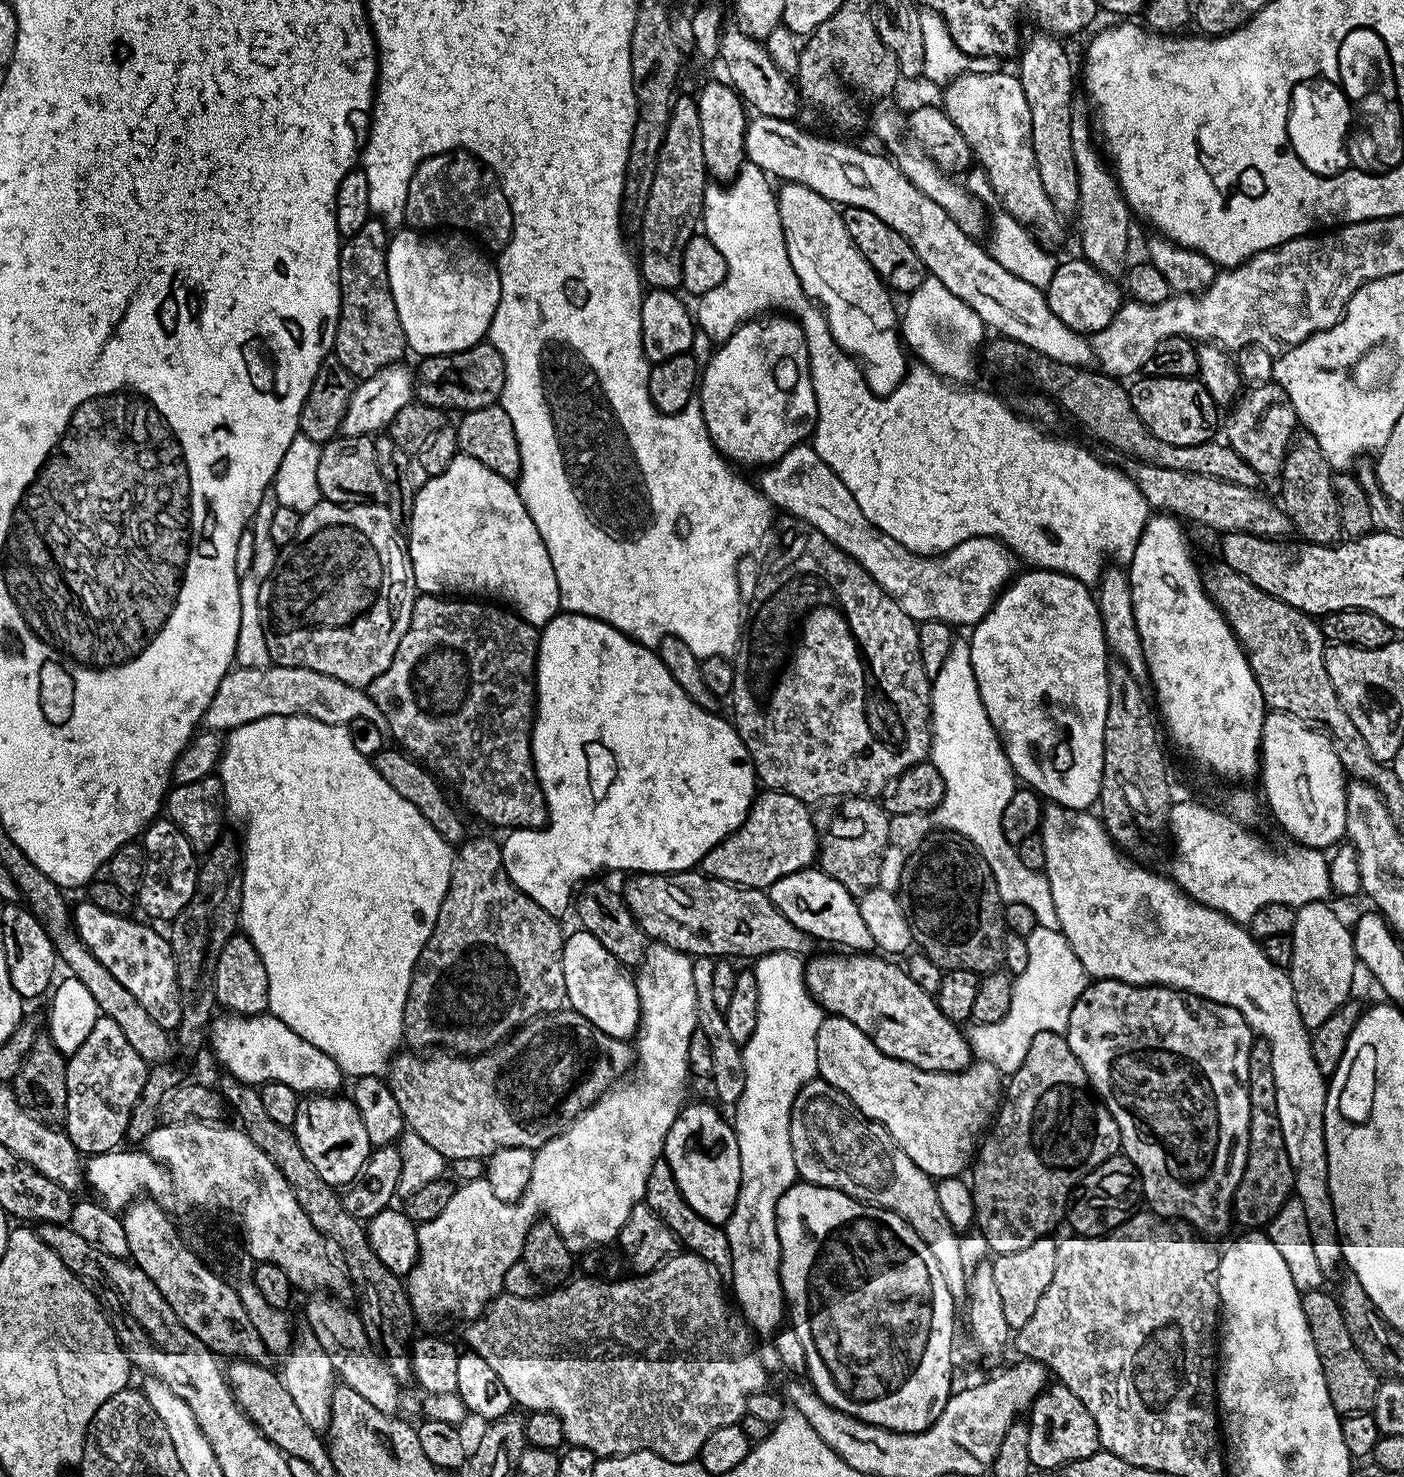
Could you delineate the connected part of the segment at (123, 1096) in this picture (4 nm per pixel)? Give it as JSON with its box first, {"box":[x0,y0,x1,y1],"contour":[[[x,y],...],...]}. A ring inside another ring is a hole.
{"box":[63,1014,150,1156],"contour":[[[100,1014],[93,1030],[86,1037],[86,1042],[78,1046],[78,1050],[66,1060],[66,1118],[63,1127],[70,1142],[81,1154],[97,1156],[103,1152],[111,1152],[125,1143],[128,1135],[128,1123],[134,1106],[140,1101],[142,1086],[146,1086],[146,1078],[150,1071],[148,1061],[143,1060],[130,1046],[130,1041],[122,1035],[122,1029],[114,1023],[114,1018]]]}

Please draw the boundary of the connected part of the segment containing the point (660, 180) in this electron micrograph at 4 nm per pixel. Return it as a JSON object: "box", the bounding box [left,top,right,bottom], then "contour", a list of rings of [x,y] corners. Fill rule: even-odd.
{"box":[638,95,709,290],"contour":[[[677,95],[662,150],[658,154],[654,186],[650,186],[650,198],[646,202],[638,237],[640,278],[649,289],[676,290],[681,287],[682,254],[693,236],[697,235],[704,209],[704,190],[709,180],[706,158],[702,158],[702,125],[698,122],[698,106],[691,95]]]}

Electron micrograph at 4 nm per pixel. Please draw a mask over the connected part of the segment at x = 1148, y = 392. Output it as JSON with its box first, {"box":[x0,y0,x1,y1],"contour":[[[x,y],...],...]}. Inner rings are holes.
{"box":[1127,375,1218,446],"contour":[[[1141,375],[1127,385],[1127,390],[1138,418],[1142,418],[1154,438],[1162,438],[1162,442],[1170,442],[1170,446],[1198,446],[1217,435],[1218,406],[1199,379]]]}

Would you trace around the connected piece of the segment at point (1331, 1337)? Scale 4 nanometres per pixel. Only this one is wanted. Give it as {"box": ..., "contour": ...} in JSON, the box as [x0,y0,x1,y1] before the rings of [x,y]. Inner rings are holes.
{"box":[1301,1288,1382,1416],"contour":[[[1319,1288],[1301,1295],[1302,1314],[1306,1314],[1306,1322],[1310,1326],[1310,1338],[1314,1338],[1314,1350],[1318,1350],[1318,1362],[1322,1362],[1322,1374],[1326,1378],[1326,1386],[1330,1390],[1330,1402],[1334,1410],[1344,1416],[1352,1416],[1356,1412],[1371,1412],[1376,1395],[1382,1383],[1381,1377],[1358,1354],[1358,1346],[1354,1346],[1354,1338],[1350,1338],[1346,1330],[1346,1322],[1342,1322],[1342,1310],[1339,1299],[1328,1290]]]}

